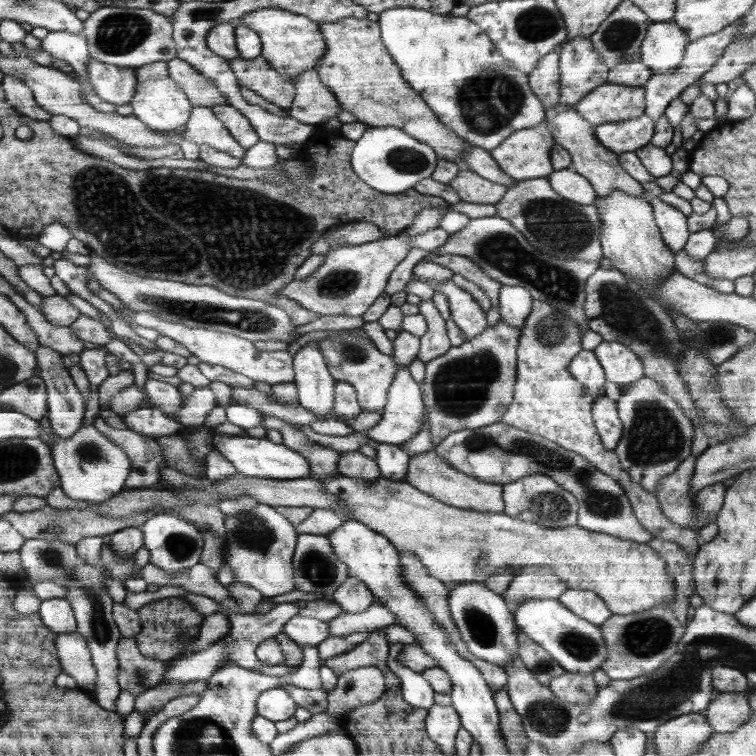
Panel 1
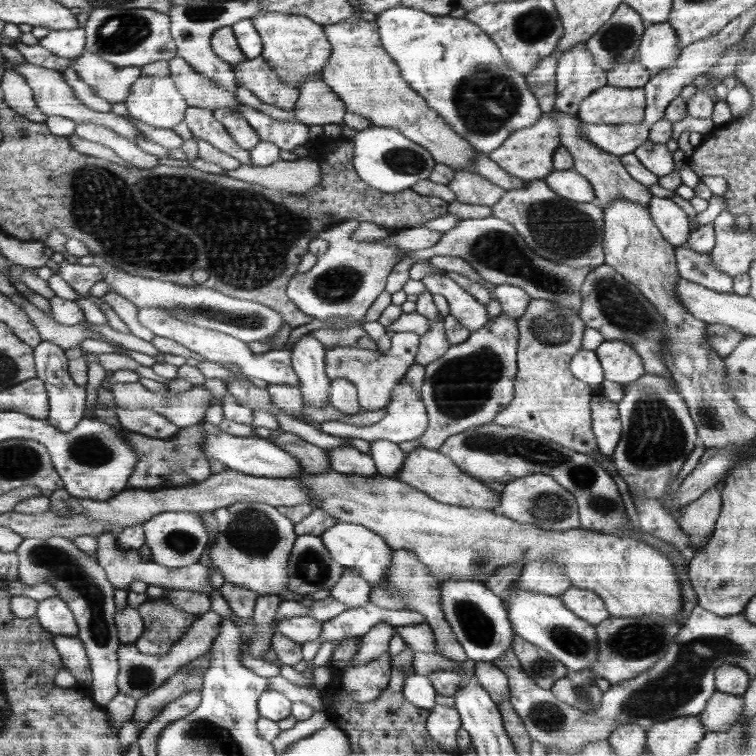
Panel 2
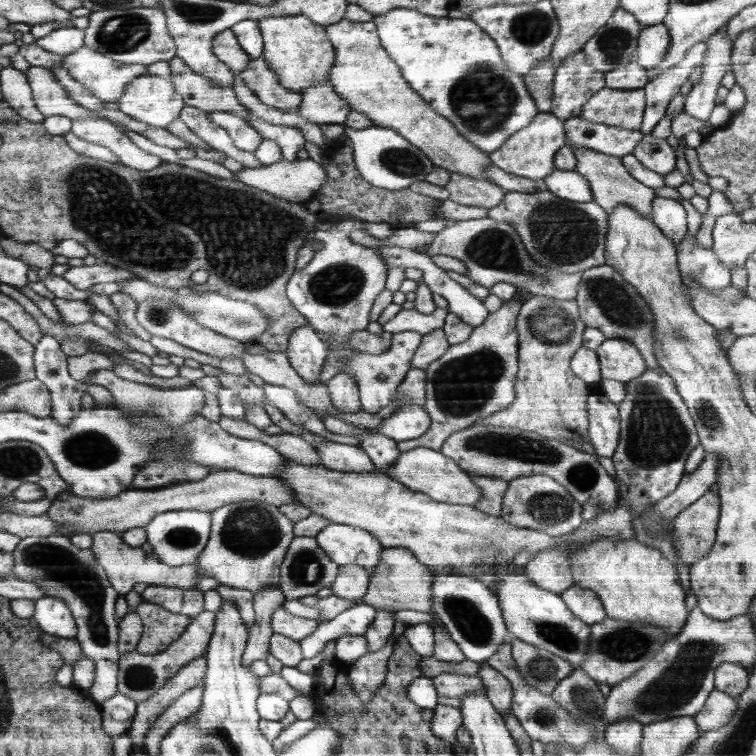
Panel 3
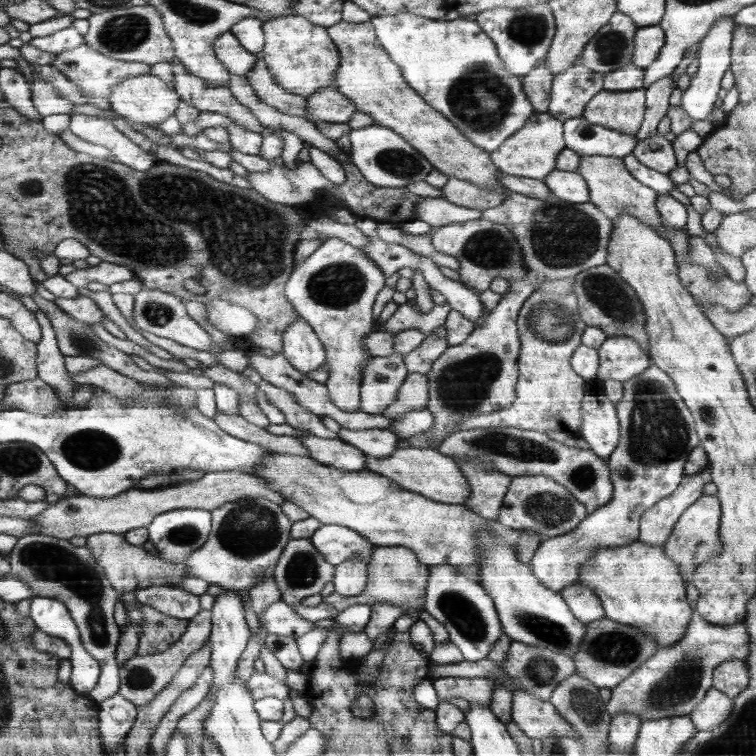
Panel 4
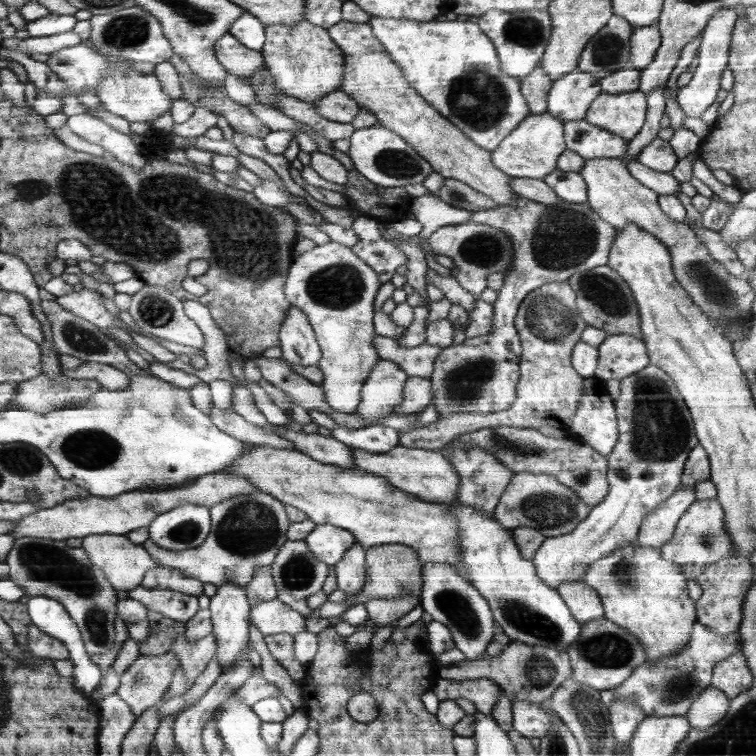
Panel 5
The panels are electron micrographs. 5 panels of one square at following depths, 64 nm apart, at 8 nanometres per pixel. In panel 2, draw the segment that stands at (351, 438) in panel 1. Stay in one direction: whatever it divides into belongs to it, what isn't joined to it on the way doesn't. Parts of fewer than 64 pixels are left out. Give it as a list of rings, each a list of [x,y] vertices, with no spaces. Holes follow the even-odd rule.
[[[280,414],[274,416],[277,418],[278,423],[280,423],[280,432],[290,431],[306,440],[306,442],[319,446],[320,448],[328,449],[340,448],[340,446],[351,446],[350,443],[348,443],[348,439],[326,434],[320,429],[308,425],[308,423],[302,423],[293,419],[290,415]]]

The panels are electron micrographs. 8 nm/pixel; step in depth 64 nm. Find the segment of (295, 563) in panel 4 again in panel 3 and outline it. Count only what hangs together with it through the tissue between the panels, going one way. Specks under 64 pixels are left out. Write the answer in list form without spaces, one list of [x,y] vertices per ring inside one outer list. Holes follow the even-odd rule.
[[[299,536],[292,540],[291,547],[280,568],[280,584],[286,601],[300,600],[300,597],[316,595],[321,588],[332,587],[338,575],[340,565],[337,565],[319,546],[319,541],[313,536]]]

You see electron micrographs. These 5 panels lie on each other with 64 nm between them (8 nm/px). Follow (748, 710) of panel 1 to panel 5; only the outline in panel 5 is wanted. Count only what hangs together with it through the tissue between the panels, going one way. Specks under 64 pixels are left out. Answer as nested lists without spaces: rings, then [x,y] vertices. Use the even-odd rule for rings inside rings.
[[[708,686],[700,692],[700,696],[692,703],[685,716],[691,721],[692,728],[706,730],[720,723],[720,720],[727,716],[730,704],[731,698],[727,696],[727,693],[714,686]]]

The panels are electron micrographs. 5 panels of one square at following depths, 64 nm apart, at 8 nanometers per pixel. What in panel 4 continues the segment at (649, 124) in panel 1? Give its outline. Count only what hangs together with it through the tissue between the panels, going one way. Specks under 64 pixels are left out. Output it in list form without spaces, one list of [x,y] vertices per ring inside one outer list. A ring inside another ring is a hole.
[[[583,116],[564,122],[563,140],[570,150],[580,156],[604,155],[622,158],[630,155],[638,146],[635,134],[592,124]]]

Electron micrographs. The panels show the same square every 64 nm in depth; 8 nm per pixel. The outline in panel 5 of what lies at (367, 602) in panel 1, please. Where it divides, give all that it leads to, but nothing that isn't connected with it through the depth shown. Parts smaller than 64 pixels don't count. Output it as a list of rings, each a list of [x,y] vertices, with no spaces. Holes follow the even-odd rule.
[[[359,543],[355,544],[334,568],[337,589],[353,595],[367,583],[366,550]]]

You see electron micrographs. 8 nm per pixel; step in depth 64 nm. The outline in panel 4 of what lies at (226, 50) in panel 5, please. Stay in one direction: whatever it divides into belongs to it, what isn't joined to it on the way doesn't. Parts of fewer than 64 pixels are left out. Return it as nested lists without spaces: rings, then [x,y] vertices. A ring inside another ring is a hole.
[[[226,31],[220,35],[213,44],[215,55],[225,67],[231,72],[231,75],[247,76],[248,72],[259,62],[259,56],[248,52],[247,49],[239,43],[239,39],[231,31]]]

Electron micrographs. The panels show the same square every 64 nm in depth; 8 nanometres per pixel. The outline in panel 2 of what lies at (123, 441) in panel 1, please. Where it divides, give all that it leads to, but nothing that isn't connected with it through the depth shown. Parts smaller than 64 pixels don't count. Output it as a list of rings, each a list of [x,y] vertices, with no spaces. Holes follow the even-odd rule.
[[[200,425],[180,428],[176,434],[168,439],[157,439],[139,432],[133,432],[124,428],[124,436],[130,446],[134,446],[138,454],[138,464],[136,470],[128,482],[130,489],[153,489],[168,482],[170,474],[188,474],[194,482],[206,480],[210,474],[210,466],[206,455],[204,455],[204,431]]]

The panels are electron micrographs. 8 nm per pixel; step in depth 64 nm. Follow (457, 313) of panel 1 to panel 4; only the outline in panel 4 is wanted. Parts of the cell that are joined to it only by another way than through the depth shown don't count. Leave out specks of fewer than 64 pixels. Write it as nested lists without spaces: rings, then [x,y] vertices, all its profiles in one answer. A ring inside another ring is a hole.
[[[358,217],[358,220],[355,222],[356,228],[359,228],[366,236],[370,237],[370,242],[360,249],[362,249],[362,251],[364,251],[364,253],[366,253],[366,255],[368,255],[368,257],[383,270],[385,277],[391,276],[394,272],[398,272],[398,270],[402,268],[419,268],[422,277],[429,287],[442,293],[442,295],[446,297],[446,303],[450,306],[451,310],[460,312],[464,318],[469,319],[473,323],[478,321],[485,314],[485,306],[479,300],[479,296],[474,294],[472,290],[464,286],[461,282],[456,282],[443,276],[437,265],[432,262],[432,259],[415,253],[398,243],[387,243],[386,241],[380,240],[376,233],[376,224],[377,222],[368,217]]]

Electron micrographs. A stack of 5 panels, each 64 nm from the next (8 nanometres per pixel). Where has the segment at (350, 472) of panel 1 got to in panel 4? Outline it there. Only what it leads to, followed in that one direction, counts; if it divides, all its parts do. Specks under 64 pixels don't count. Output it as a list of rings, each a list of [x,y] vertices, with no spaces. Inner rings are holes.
[[[312,434],[307,436],[298,437],[310,451],[310,457],[320,463],[340,469],[344,469],[348,472],[362,472],[366,471],[366,454],[362,452],[358,447],[342,441],[340,439],[324,439]]]

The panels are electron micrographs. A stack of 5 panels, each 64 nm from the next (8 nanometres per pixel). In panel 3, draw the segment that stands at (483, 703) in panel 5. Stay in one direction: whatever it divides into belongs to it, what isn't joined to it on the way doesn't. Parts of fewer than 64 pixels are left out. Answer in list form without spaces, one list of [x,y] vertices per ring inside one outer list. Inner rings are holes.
[[[442,673],[436,675],[433,679],[434,688],[440,697],[448,699],[462,698],[466,693],[484,693],[486,688],[480,677],[477,675],[459,675],[456,673]]]

